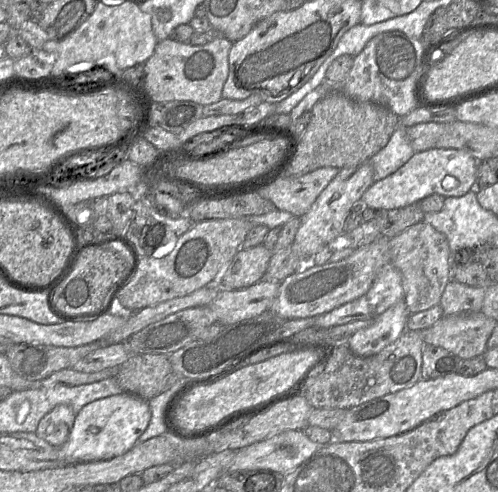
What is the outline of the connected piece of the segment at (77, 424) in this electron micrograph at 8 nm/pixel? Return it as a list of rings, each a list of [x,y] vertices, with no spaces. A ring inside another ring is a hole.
[[[122,392],[86,404],[76,414],[66,442],[59,447],[59,467],[107,460],[126,453],[137,443],[150,420],[148,401],[131,393]]]

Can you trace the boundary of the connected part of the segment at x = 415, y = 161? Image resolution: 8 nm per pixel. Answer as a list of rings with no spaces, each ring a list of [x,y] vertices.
[[[430,148],[414,152],[399,169],[385,178],[375,181],[362,195],[366,206],[378,209],[402,208],[419,202],[431,194],[458,197],[474,189],[478,180],[479,161],[464,150]]]

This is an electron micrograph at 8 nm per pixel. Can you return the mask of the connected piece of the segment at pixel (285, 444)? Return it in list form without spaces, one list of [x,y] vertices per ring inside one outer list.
[[[303,430],[286,431],[237,450],[228,471],[271,470],[286,476],[324,446],[311,441]]]

